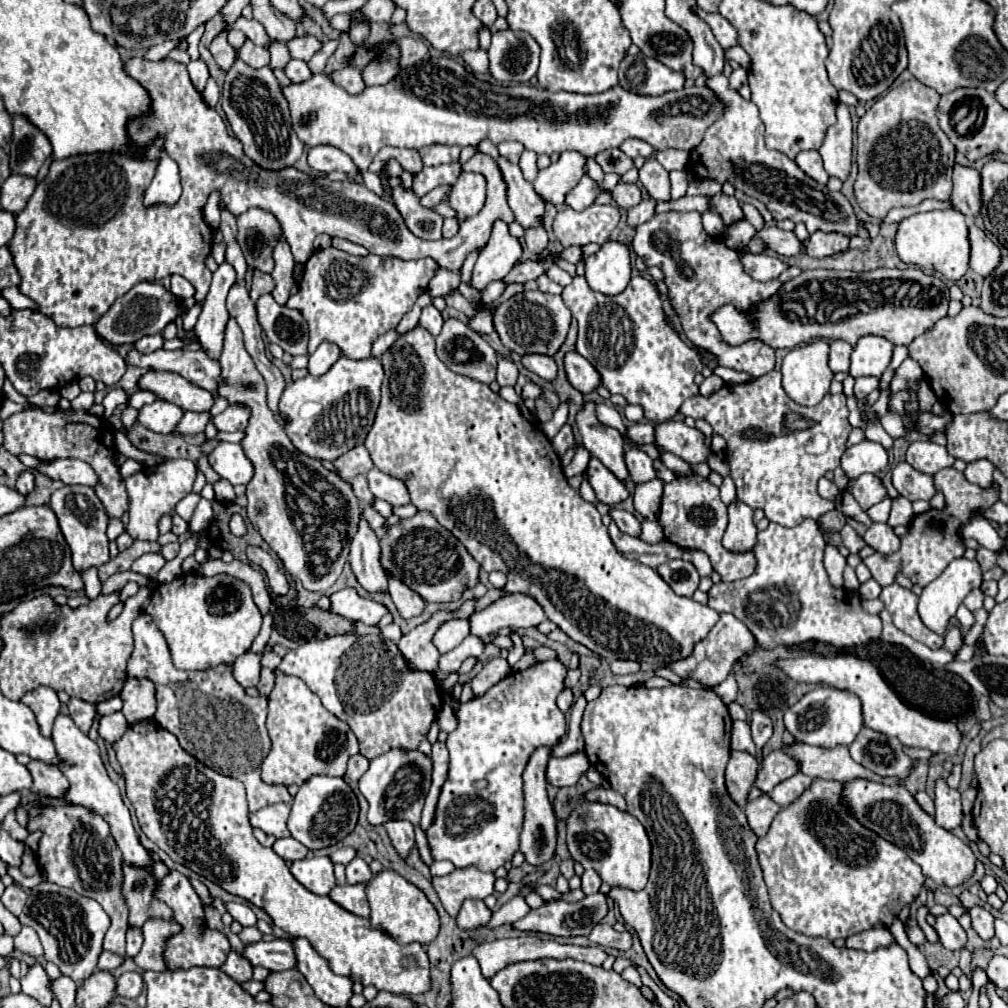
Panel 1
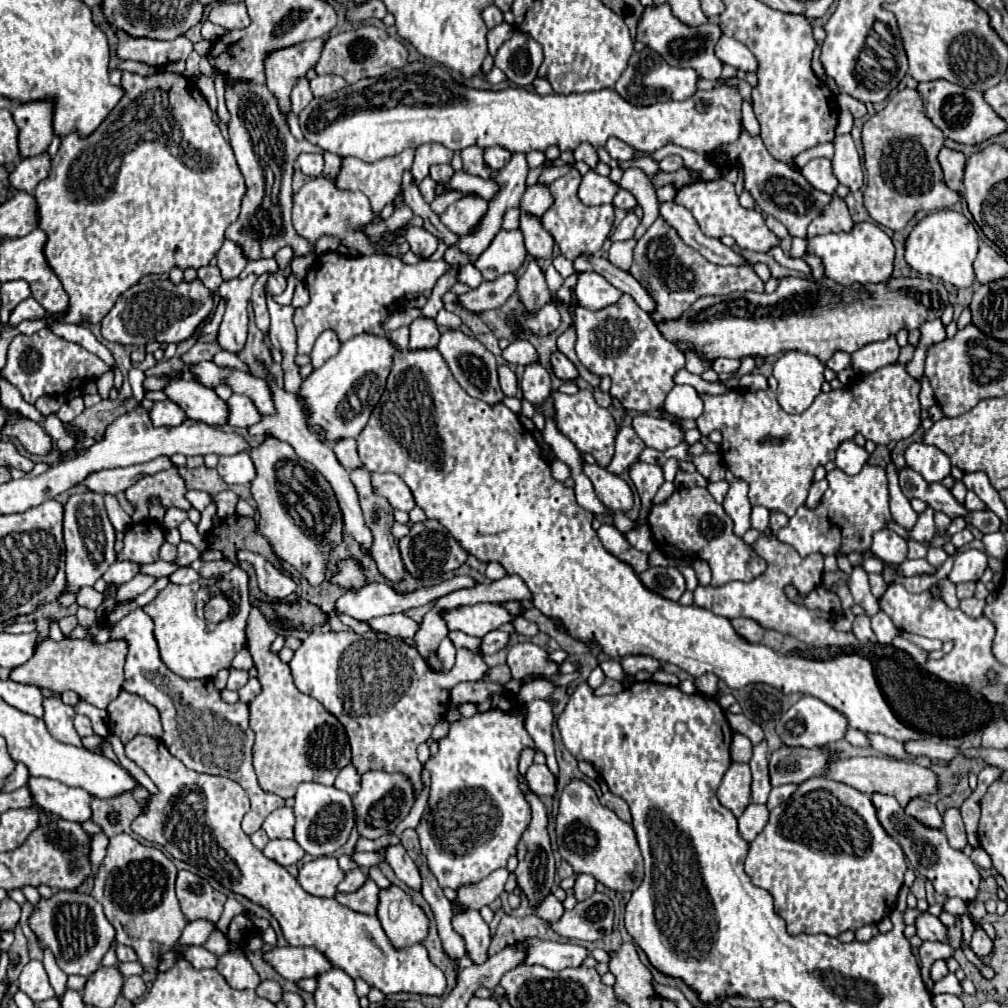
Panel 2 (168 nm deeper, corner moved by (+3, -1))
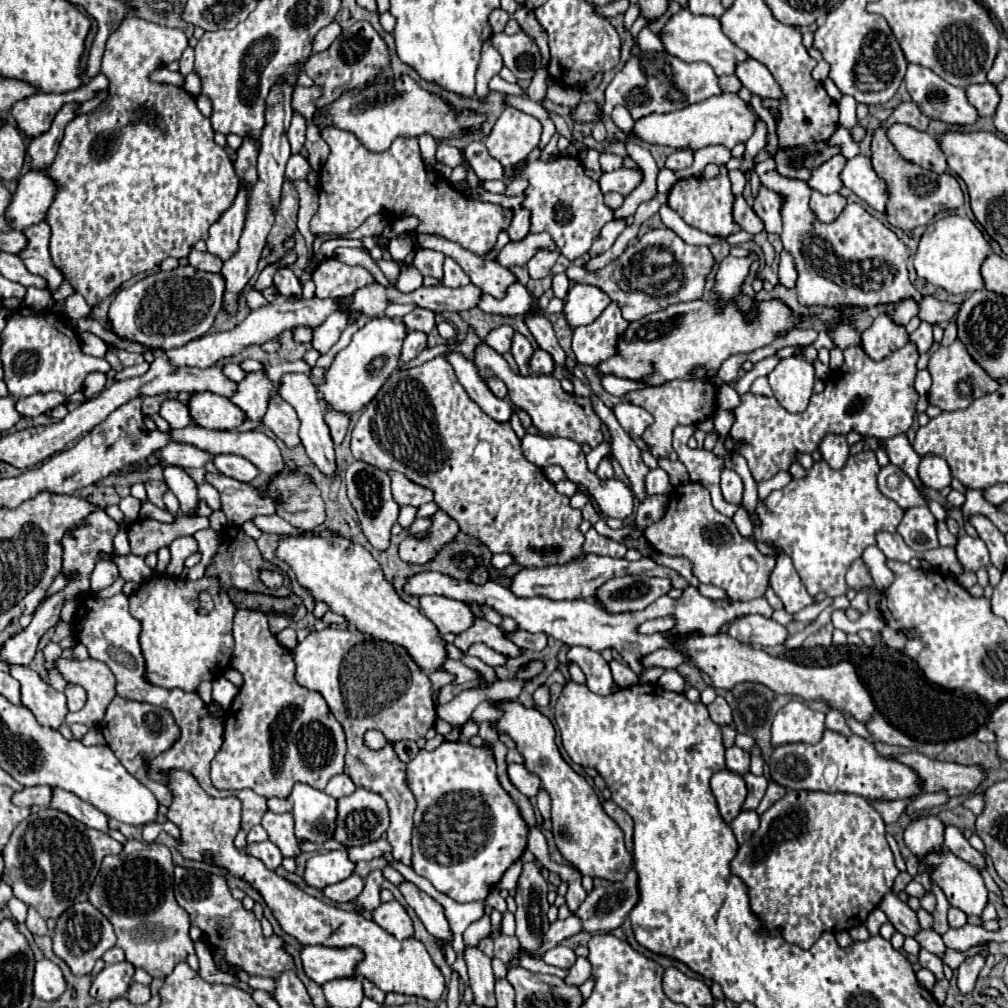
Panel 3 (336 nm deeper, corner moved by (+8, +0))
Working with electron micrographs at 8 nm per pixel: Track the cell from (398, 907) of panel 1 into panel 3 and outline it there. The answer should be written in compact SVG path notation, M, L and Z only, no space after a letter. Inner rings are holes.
M389 901L389 903L381 903L373 913L371 919L383 927L387 933L395 935L397 939L409 939L413 937L413 923L411 917L407 915L407 911L397 903L397 901Z

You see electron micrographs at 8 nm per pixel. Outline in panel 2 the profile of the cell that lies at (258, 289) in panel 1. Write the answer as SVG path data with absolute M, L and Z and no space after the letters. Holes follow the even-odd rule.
M274 272L274 274L270 274L268 280L266 280L266 286L264 286L266 294L270 294L270 296L282 294L284 288L286 288L286 278L284 278L282 272Z

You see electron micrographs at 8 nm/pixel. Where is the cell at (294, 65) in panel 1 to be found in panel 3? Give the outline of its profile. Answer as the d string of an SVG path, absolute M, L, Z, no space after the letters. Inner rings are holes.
M295 113L293 115L293 121L291 121L291 127L287 131L289 135L289 145L291 145L291 153L299 153L303 143L305 143L305 129L307 129L307 123L303 119L303 115Z

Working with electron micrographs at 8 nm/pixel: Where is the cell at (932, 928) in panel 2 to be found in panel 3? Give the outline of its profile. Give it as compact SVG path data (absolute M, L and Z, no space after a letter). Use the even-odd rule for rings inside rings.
M889 891L889 895L885 895L885 899L881 899L881 903L877 905L887 919L891 921L891 925L903 933L903 935L915 935L919 931L919 923L917 923L917 915L915 911L911 911L907 907L907 903L903 903L893 891Z

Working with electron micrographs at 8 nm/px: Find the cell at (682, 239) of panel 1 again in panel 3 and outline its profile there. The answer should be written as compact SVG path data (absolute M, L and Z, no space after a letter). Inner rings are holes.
M651 229L603 269L587 271L585 267L571 265L565 273L575 283L599 287L621 307L627 321L637 321L649 313L665 309L667 305L699 299L703 295L705 277L713 265L713 255L705 245L687 245L671 229Z

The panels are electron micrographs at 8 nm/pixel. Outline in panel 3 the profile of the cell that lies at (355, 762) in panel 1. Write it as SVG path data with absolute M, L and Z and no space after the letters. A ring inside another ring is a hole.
M335 775L329 783L327 783L327 787L325 787L325 793L327 795L331 795L331 797L335 797L335 799L341 799L341 797L347 797L347 795L351 795L355 791L355 783L347 777L347 775Z

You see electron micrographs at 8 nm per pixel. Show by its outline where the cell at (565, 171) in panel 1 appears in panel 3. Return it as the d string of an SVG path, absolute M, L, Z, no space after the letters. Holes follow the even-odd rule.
M523 207L515 209L515 215L513 215L513 221L511 221L511 227L509 227L509 239L511 241L521 241L525 239L525 235L529 233L529 217L531 213Z

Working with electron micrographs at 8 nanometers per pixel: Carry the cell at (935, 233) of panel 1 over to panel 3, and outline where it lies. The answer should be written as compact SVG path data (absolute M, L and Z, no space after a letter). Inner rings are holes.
M949 215L929 225L929 231L921 237L913 265L919 277L927 279L937 287L943 287L947 293L973 293L983 289L983 277L979 269L987 259L989 251L991 245L985 241L981 229L977 229L977 225L969 217Z

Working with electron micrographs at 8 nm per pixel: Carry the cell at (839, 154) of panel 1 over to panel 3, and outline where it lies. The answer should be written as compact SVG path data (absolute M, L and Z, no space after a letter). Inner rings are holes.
M857 155L849 159L845 169L841 171L841 181L871 209L885 213L889 203L889 191L885 187L885 181L873 171L869 157Z

